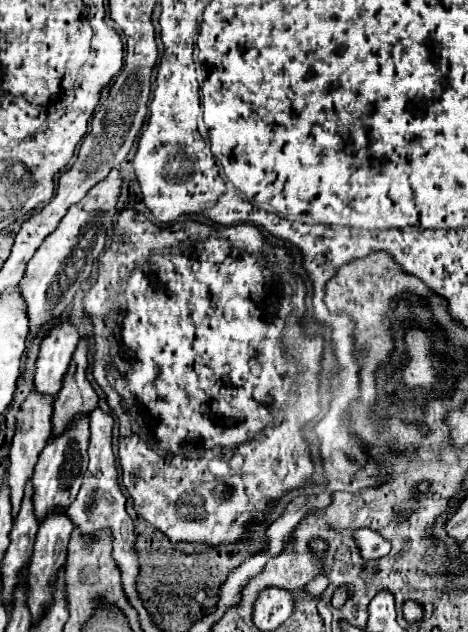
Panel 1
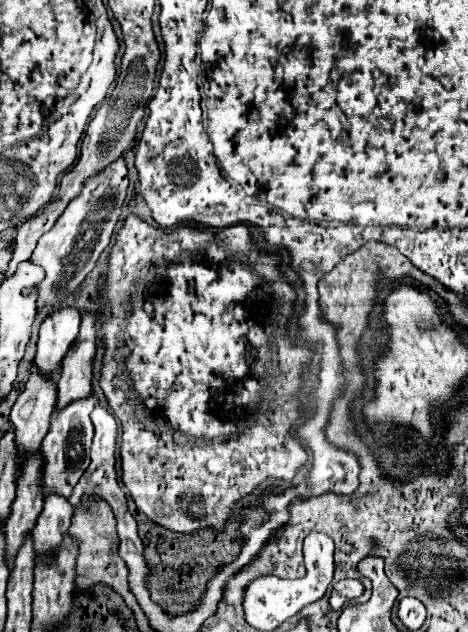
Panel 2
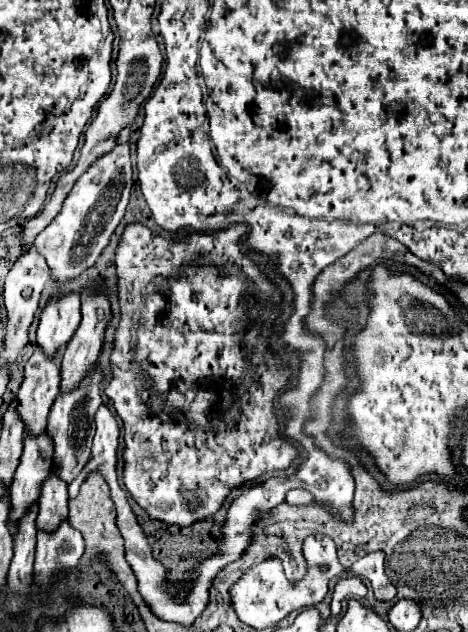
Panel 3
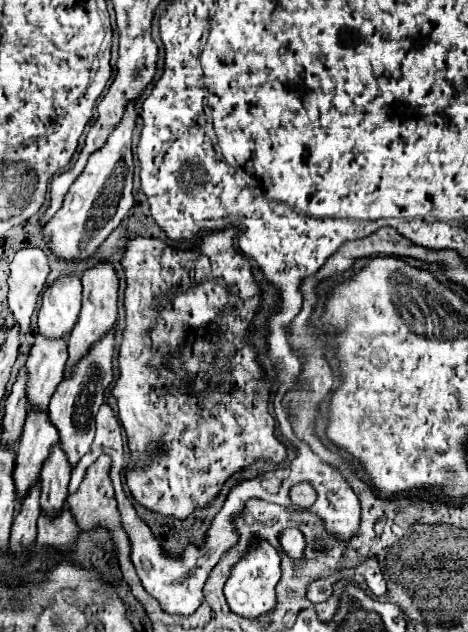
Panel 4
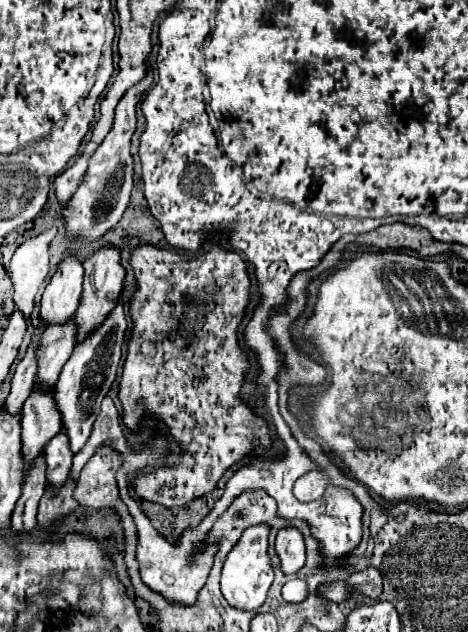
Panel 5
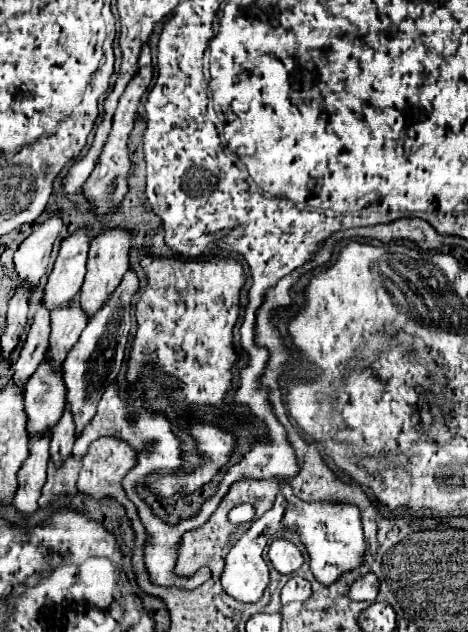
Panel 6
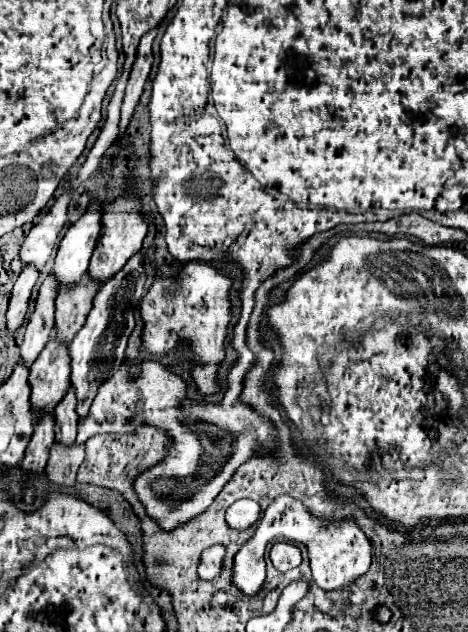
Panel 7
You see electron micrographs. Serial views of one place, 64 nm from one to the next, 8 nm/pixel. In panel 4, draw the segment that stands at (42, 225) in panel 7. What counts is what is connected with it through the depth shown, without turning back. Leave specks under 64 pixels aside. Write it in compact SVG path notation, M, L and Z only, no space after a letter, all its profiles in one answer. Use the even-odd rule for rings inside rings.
M38 248L20 250L10 264L8 308L20 328L20 334L26 334L30 328L30 318L36 310L38 296L46 286L48 272L46 252Z

